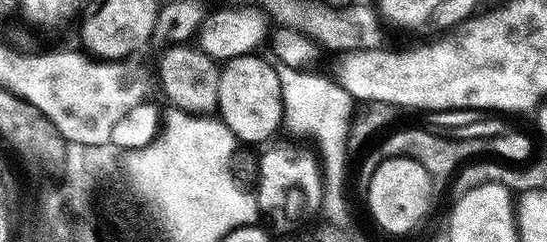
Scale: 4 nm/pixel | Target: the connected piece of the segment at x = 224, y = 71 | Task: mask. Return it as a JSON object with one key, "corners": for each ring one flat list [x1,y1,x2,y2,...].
{"corners":[[259,54,234,57,221,68,217,112,219,118,239,142,260,143,271,140,283,124,282,79]]}

